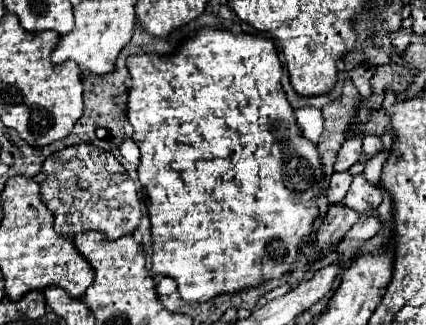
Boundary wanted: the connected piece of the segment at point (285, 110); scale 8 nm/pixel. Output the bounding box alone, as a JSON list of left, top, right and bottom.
[128,28,326,302]

